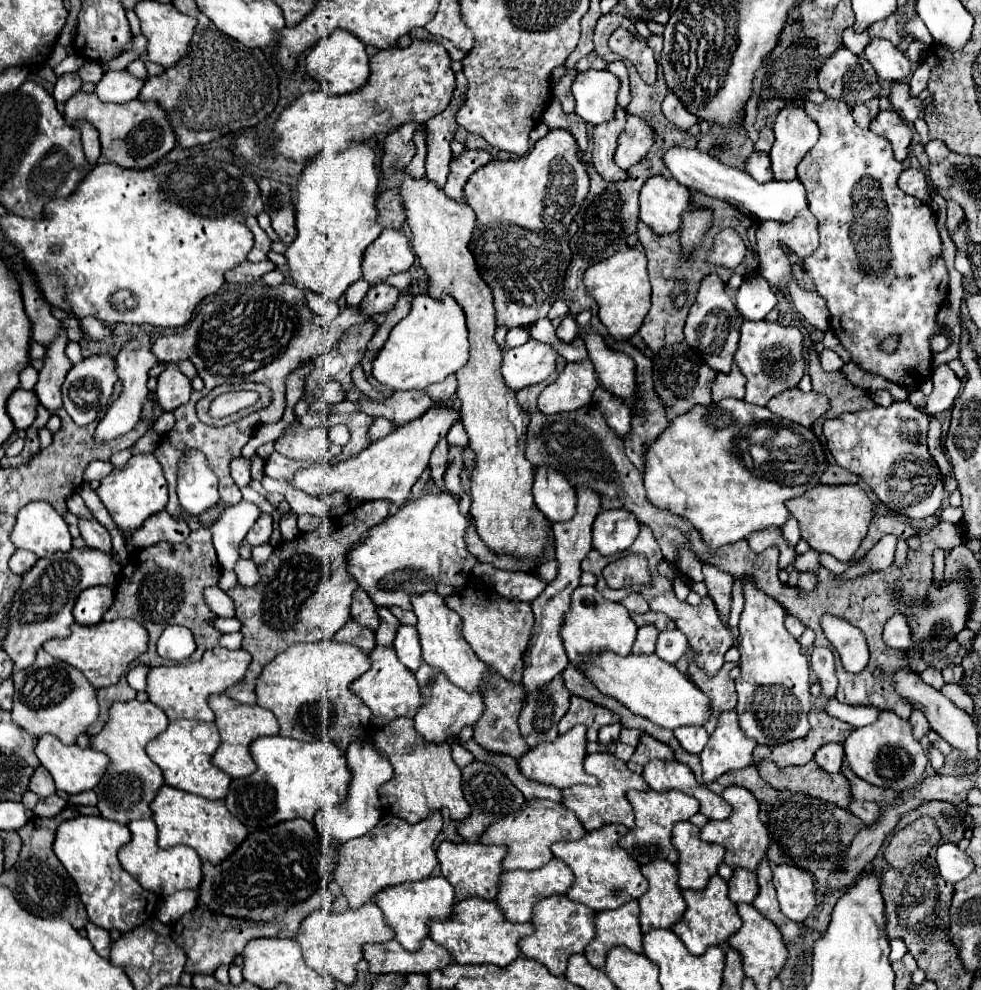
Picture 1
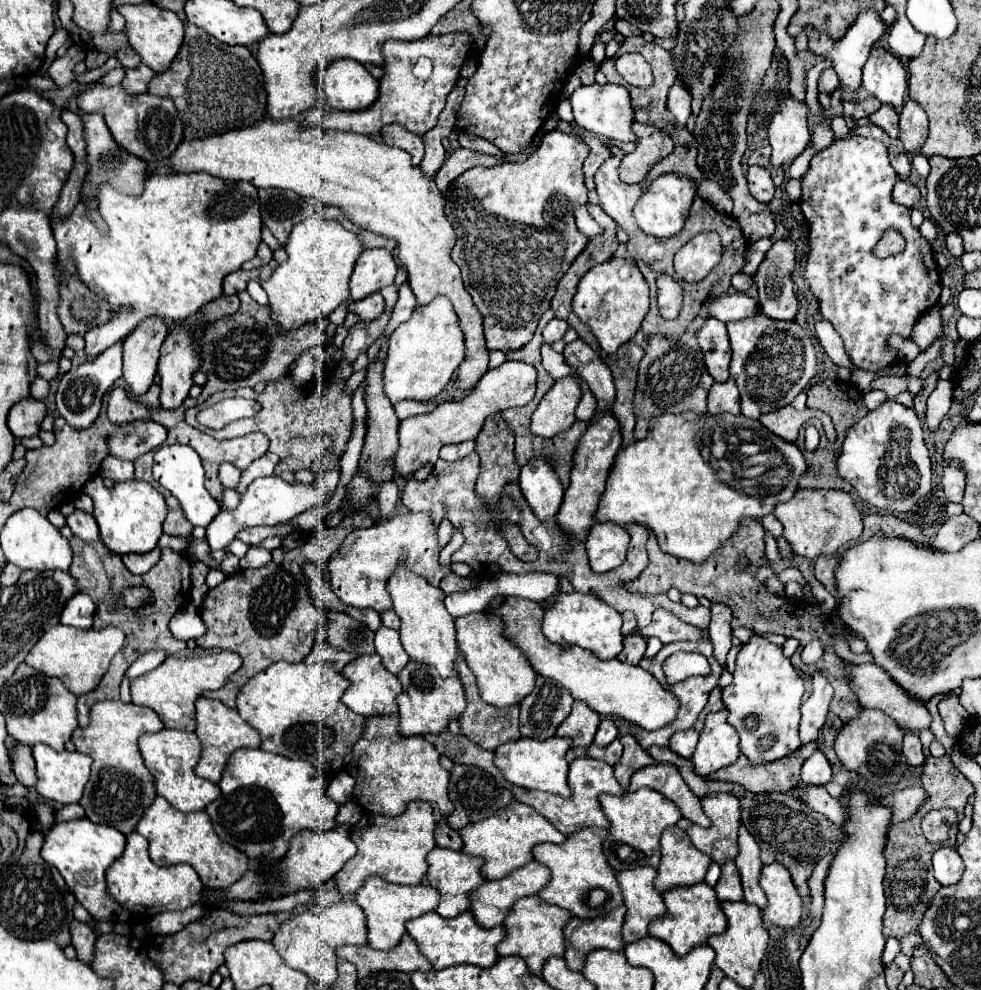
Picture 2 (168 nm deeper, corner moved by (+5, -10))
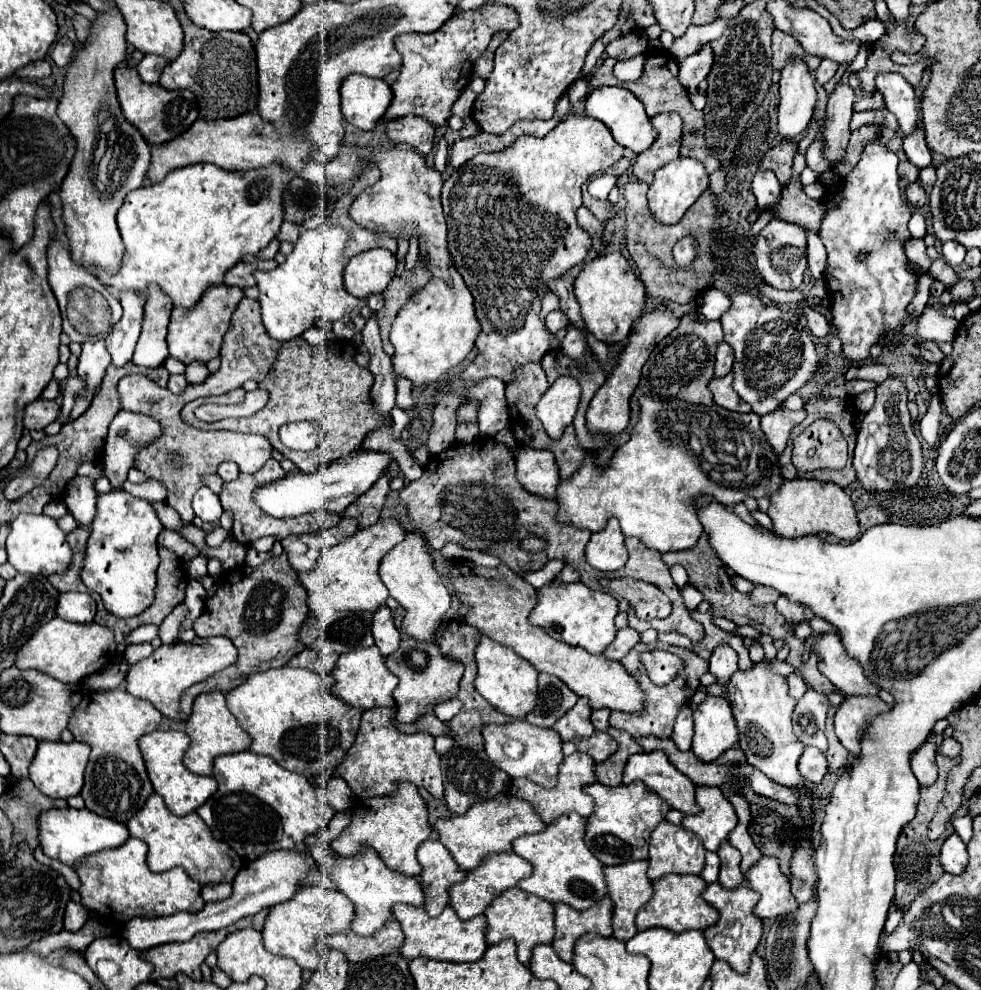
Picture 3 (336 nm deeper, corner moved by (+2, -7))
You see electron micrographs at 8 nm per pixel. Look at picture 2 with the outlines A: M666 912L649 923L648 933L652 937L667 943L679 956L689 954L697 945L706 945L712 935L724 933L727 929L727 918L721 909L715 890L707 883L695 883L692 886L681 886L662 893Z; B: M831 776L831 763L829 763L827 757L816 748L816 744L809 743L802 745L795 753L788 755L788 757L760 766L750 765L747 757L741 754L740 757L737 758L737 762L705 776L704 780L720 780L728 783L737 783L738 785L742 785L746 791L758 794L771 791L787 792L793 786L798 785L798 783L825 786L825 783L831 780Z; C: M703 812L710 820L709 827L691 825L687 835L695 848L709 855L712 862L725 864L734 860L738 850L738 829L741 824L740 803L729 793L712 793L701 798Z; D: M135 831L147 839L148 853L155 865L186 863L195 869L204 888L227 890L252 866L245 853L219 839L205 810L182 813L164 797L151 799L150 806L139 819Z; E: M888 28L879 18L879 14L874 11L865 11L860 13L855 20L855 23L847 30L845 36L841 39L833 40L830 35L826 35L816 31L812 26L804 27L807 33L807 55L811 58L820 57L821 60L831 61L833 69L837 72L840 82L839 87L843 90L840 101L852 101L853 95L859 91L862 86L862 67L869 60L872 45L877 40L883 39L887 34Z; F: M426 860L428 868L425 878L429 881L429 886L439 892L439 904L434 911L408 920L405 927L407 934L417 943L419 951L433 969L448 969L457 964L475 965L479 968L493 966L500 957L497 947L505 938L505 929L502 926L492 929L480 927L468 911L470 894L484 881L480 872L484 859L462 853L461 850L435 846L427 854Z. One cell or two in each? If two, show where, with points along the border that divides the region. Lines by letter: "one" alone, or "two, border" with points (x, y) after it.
A: one
B: two, border (816, 748), (801, 765), (800, 782)
C: one
D: one
E: one
F: two, border (433, 911), (442, 917), (454, 916), (463, 910), (467, 911)

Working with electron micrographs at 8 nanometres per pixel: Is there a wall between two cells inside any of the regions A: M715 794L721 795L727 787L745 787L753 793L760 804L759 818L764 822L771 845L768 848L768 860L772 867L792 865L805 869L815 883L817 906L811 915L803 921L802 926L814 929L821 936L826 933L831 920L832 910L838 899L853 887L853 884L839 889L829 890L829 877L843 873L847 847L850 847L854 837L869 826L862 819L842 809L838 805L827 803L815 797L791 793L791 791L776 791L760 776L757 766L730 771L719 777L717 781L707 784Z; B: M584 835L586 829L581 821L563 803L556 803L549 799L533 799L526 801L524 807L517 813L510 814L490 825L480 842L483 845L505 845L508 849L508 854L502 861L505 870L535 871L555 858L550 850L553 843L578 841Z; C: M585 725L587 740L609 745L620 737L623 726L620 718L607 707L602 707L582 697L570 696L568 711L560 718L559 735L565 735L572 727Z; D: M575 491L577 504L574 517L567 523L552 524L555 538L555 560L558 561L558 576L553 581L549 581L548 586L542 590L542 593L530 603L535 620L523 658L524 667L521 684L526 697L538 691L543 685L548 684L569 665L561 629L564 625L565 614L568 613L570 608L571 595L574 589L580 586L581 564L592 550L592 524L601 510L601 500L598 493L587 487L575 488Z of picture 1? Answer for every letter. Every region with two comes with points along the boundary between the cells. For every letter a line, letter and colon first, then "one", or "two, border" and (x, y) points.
A: one
B: one
C: two, border (619, 724), (615, 722), (602, 726), (596, 737), (597, 740)
D: one

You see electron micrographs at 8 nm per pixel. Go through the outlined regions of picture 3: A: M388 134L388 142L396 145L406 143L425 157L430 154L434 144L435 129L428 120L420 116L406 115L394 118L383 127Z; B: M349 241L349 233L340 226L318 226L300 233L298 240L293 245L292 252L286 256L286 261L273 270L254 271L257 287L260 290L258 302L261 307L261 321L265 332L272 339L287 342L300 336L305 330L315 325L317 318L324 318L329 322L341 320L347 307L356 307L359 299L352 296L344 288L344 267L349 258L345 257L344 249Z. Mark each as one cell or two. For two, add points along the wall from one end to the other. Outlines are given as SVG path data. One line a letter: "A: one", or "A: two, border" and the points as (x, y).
A: one
B: one

